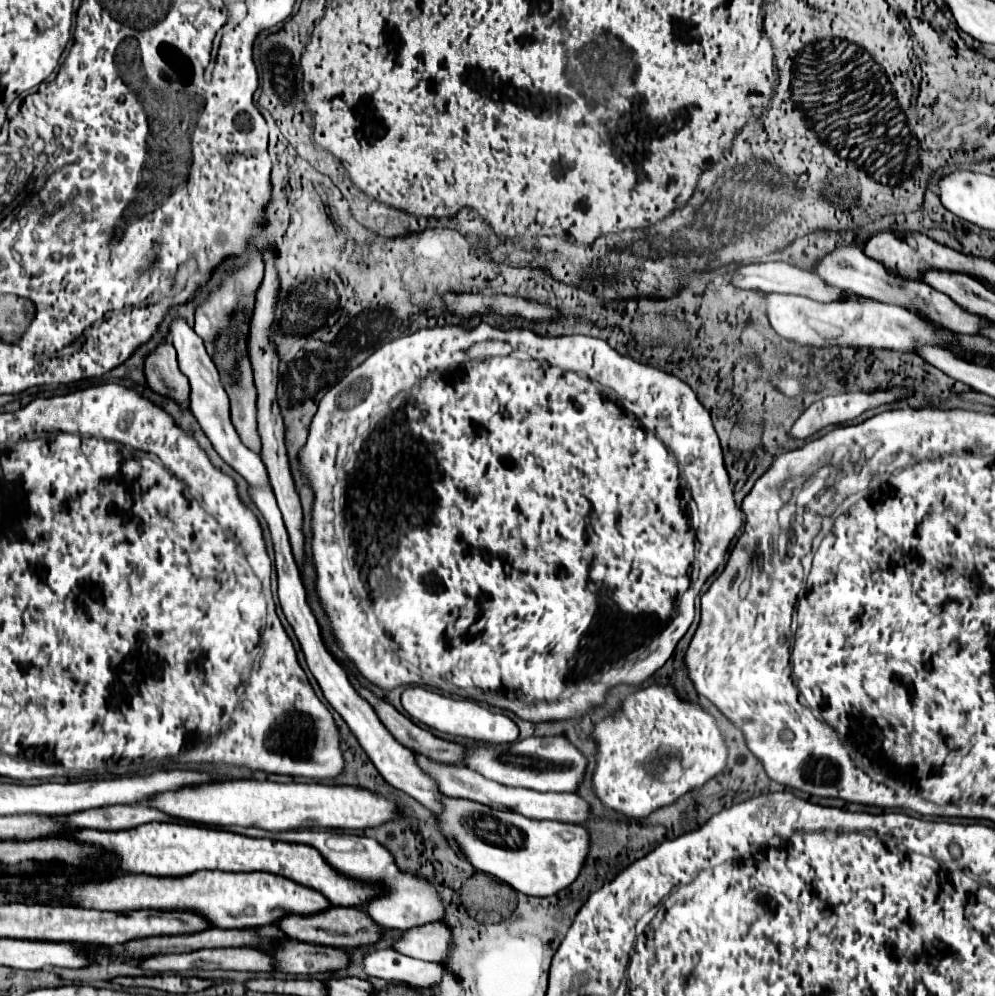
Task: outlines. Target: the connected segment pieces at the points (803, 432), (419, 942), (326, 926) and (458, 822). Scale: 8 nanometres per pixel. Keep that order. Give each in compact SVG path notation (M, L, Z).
M895 388L895 390L879 390L873 394L837 394L837 396L827 396L823 400L813 402L793 424L791 428L791 438L795 440L807 440L815 432L819 432L825 426L831 424L845 424L861 416L865 410L875 408L879 404L889 404L891 400L897 400L905 396L905 390Z
M441 922L415 926L401 932L401 936L393 940L393 948L411 958L439 962L449 954L451 932Z
M331 906L323 912L309 914L309 916L287 914L285 918L277 920L275 926L281 928L283 934L293 940L305 940L309 944L325 944L325 946L335 946L335 948L353 948L361 944L371 944L371 942L377 942L381 934L381 928L373 924L373 920L367 918L361 910L343 908L343 906Z
M439 798L443 810L435 814L441 836L455 842L463 858L477 870L507 882L527 896L551 896L567 888L579 874L587 850L589 834L579 824L533 820L511 810L493 810L463 798Z

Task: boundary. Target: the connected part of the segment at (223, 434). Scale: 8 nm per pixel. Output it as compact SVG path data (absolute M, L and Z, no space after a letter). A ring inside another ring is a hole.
M177 316L171 320L169 324L171 330L171 338L173 338L173 346L177 350L177 358L179 358L179 368L185 372L185 376L191 382L191 410L197 418L197 422L201 424L203 432L207 434L207 438L211 440L213 448L217 450L217 454L231 466L235 468L251 486L269 486L269 476L265 470L265 464L261 462L261 458L253 452L247 450L245 444L241 444L239 434L235 432L235 426L231 424L229 418L229 396L223 390L221 382L219 382L219 372L211 360L211 356L205 350L203 340L195 334L193 328L189 328L187 320Z

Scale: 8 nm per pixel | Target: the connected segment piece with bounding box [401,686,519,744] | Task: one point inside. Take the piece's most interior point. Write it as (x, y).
(456, 716)

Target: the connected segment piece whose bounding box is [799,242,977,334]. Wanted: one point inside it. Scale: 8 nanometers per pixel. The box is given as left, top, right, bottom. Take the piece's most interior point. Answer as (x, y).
(847, 268)

